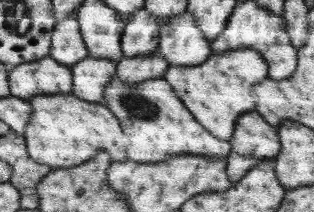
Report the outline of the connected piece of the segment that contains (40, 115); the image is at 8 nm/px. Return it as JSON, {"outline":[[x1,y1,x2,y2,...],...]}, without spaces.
{"outline":[[73,94,40,95,28,101,32,104,32,116,24,138,28,138,27,153,32,154,36,162,70,169,84,164,98,150,107,152,114,161,127,159,126,135,120,128,119,119,104,103,85,101]]}

